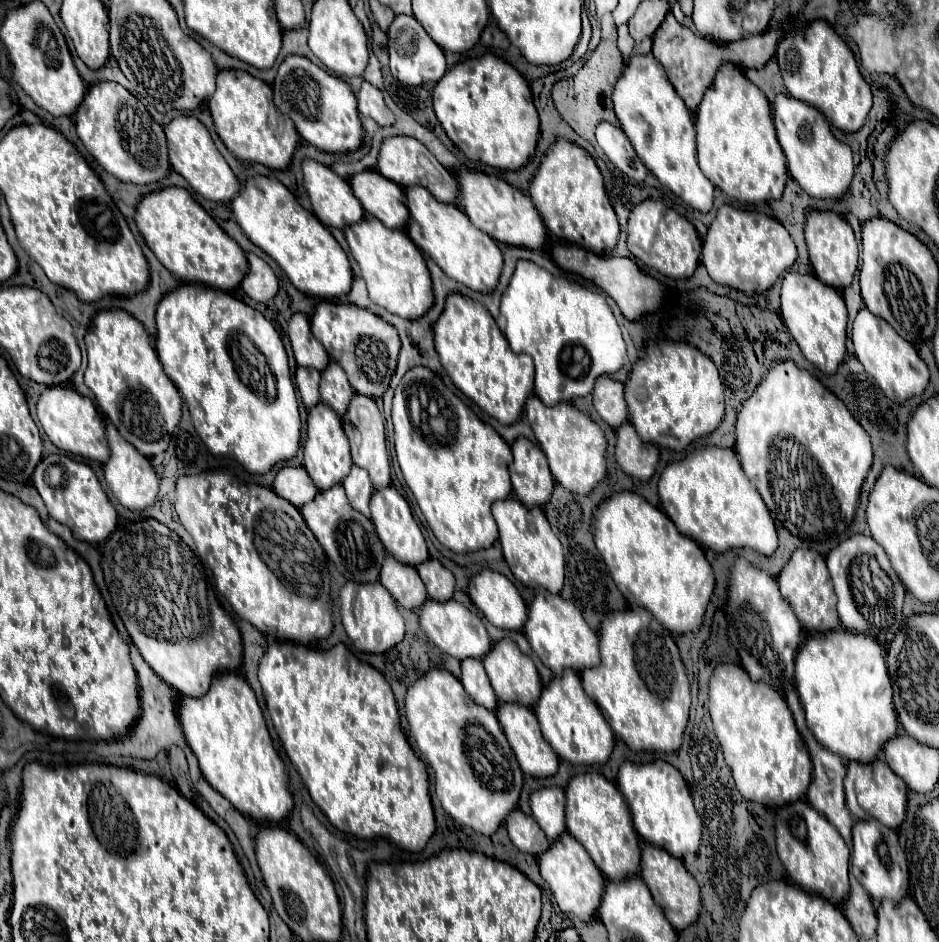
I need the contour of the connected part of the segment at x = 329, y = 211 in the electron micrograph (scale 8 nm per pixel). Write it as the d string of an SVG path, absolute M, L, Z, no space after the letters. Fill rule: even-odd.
M304 159L302 171L304 171L304 189L306 189L306 193L308 193L310 201L312 201L314 215L326 227L344 229L346 225L354 225L354 223L364 219L364 209L360 205L360 201L354 197L354 193L352 193L346 179L338 177L330 167L326 167L322 163L316 163L314 159Z

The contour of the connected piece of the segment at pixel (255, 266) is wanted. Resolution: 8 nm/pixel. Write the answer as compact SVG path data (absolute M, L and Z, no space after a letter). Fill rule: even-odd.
M248 253L248 265L250 265L250 269L240 283L244 293L258 303L270 301L278 293L278 279L276 279L274 271L270 269L270 265L264 259L260 259L254 253Z

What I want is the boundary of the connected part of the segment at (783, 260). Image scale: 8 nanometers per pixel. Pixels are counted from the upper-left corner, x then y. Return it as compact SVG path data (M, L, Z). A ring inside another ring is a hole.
M732 205L720 207L716 219L708 227L702 251L702 265L716 283L734 287L748 295L770 289L776 279L794 265L794 261L796 245L774 217L758 211L742 211Z

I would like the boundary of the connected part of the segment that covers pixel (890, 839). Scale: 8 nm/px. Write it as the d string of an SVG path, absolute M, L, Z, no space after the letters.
M872 819L872 821L856 821L856 825L852 827L852 837L854 837L852 873L858 879L858 883L862 883L862 887L876 901L882 899L900 901L902 895L906 895L908 891L908 865L896 833Z

